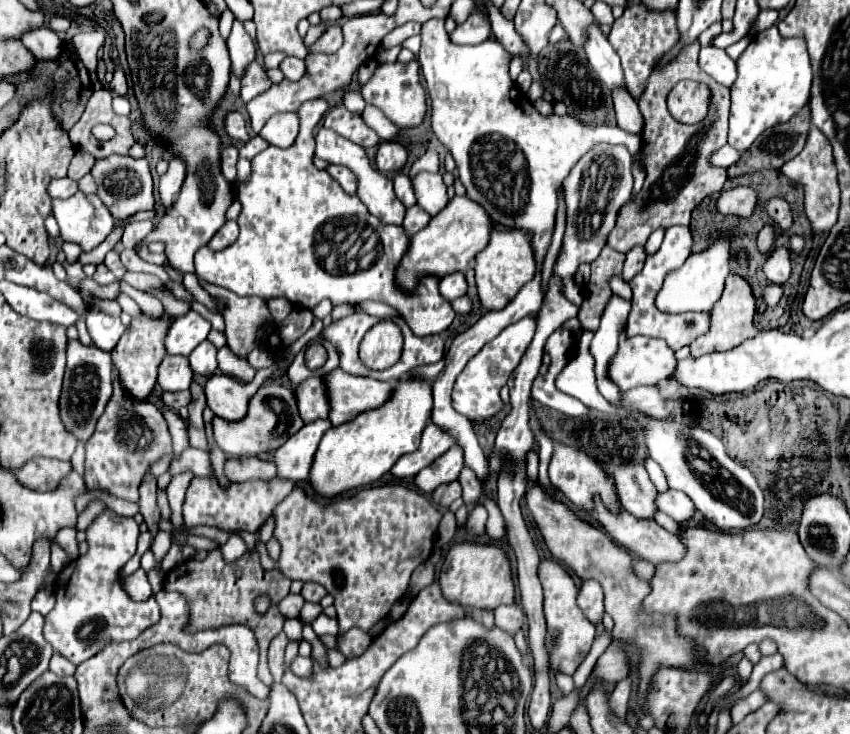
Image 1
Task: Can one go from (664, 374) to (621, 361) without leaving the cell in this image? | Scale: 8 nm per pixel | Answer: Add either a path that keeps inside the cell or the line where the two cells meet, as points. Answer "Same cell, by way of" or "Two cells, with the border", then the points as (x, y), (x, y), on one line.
Same cell, by way of (642, 362)

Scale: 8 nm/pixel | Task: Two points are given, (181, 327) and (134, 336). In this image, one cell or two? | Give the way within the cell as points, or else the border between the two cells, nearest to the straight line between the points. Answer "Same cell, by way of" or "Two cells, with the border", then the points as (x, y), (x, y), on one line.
Two cells, with the border (167, 355), (166, 347), (163, 345), (163, 339), (166, 337), (166, 332), (168, 331), (169, 325), (173, 322), (173, 319)

